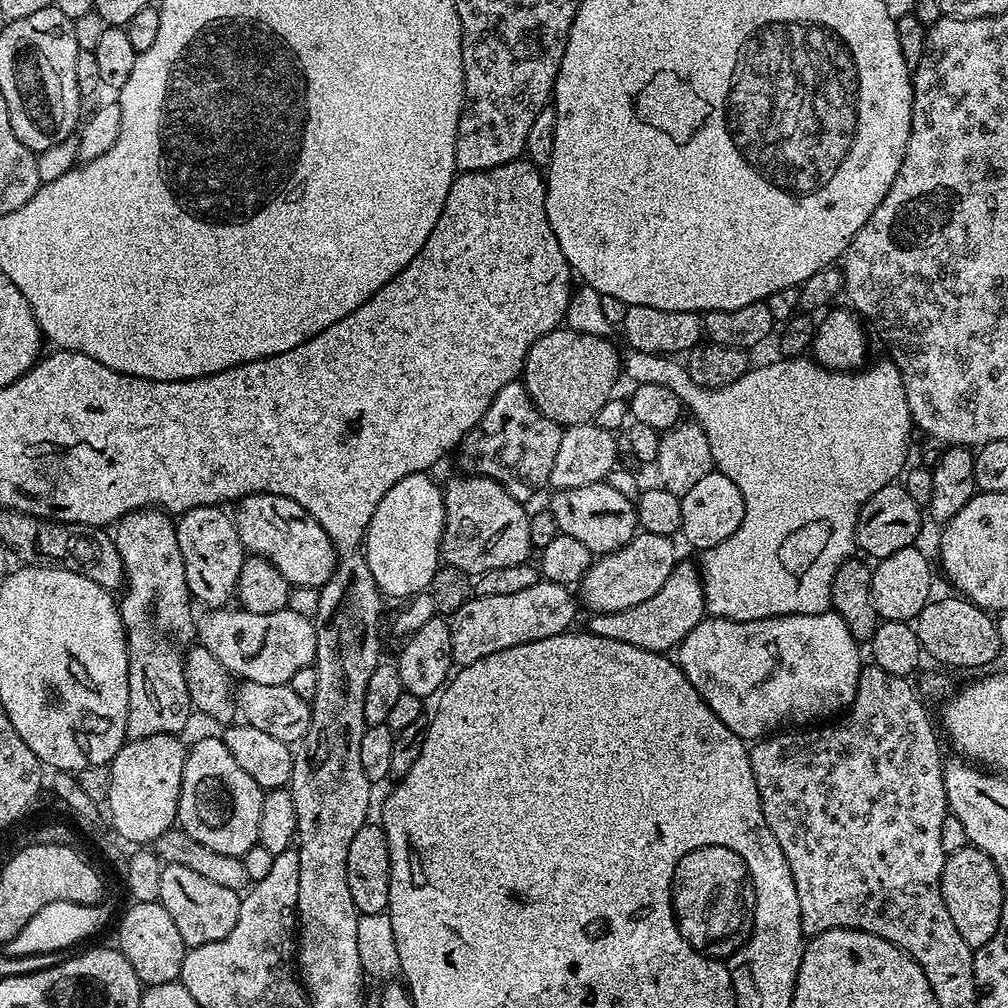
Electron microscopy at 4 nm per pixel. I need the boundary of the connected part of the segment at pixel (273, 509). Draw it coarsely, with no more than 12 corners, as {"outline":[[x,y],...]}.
{"outline":[[239,497],[245,553],[288,585],[321,589],[335,542],[298,502]]}

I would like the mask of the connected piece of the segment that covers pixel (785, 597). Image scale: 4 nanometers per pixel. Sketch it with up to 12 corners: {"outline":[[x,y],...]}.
{"outline":[[780,358],[689,376],[742,526],[702,552],[718,620],[813,616],[909,463],[900,369]]}

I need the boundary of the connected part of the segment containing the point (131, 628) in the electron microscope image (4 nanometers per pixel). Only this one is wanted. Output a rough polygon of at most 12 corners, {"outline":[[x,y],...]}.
{"outline":[[125,577],[125,737],[183,733],[186,580]]}

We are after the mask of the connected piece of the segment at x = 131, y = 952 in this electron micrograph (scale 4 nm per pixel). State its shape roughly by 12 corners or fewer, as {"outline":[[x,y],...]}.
{"outline":[[157,901],[132,902],[118,951],[141,985],[179,981],[186,945]]}

